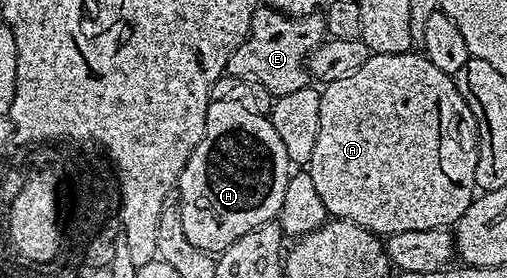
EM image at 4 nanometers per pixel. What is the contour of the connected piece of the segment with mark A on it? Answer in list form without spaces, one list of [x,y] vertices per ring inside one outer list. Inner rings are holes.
[[[406,54],[390,56],[377,69],[366,71],[355,80],[347,80],[336,89],[337,92],[321,106],[321,137],[317,143],[315,167],[311,175],[315,182],[315,190],[319,190],[319,198],[323,198],[323,206],[327,206],[330,217],[334,220],[345,220],[355,227],[372,232],[378,238],[409,238],[414,234],[441,234],[454,224],[460,225],[470,215],[469,207],[473,204],[473,195],[478,195],[477,157],[479,141],[477,139],[477,123],[475,114],[471,114],[471,106],[467,106],[465,93],[454,77],[443,74],[423,54]]]

